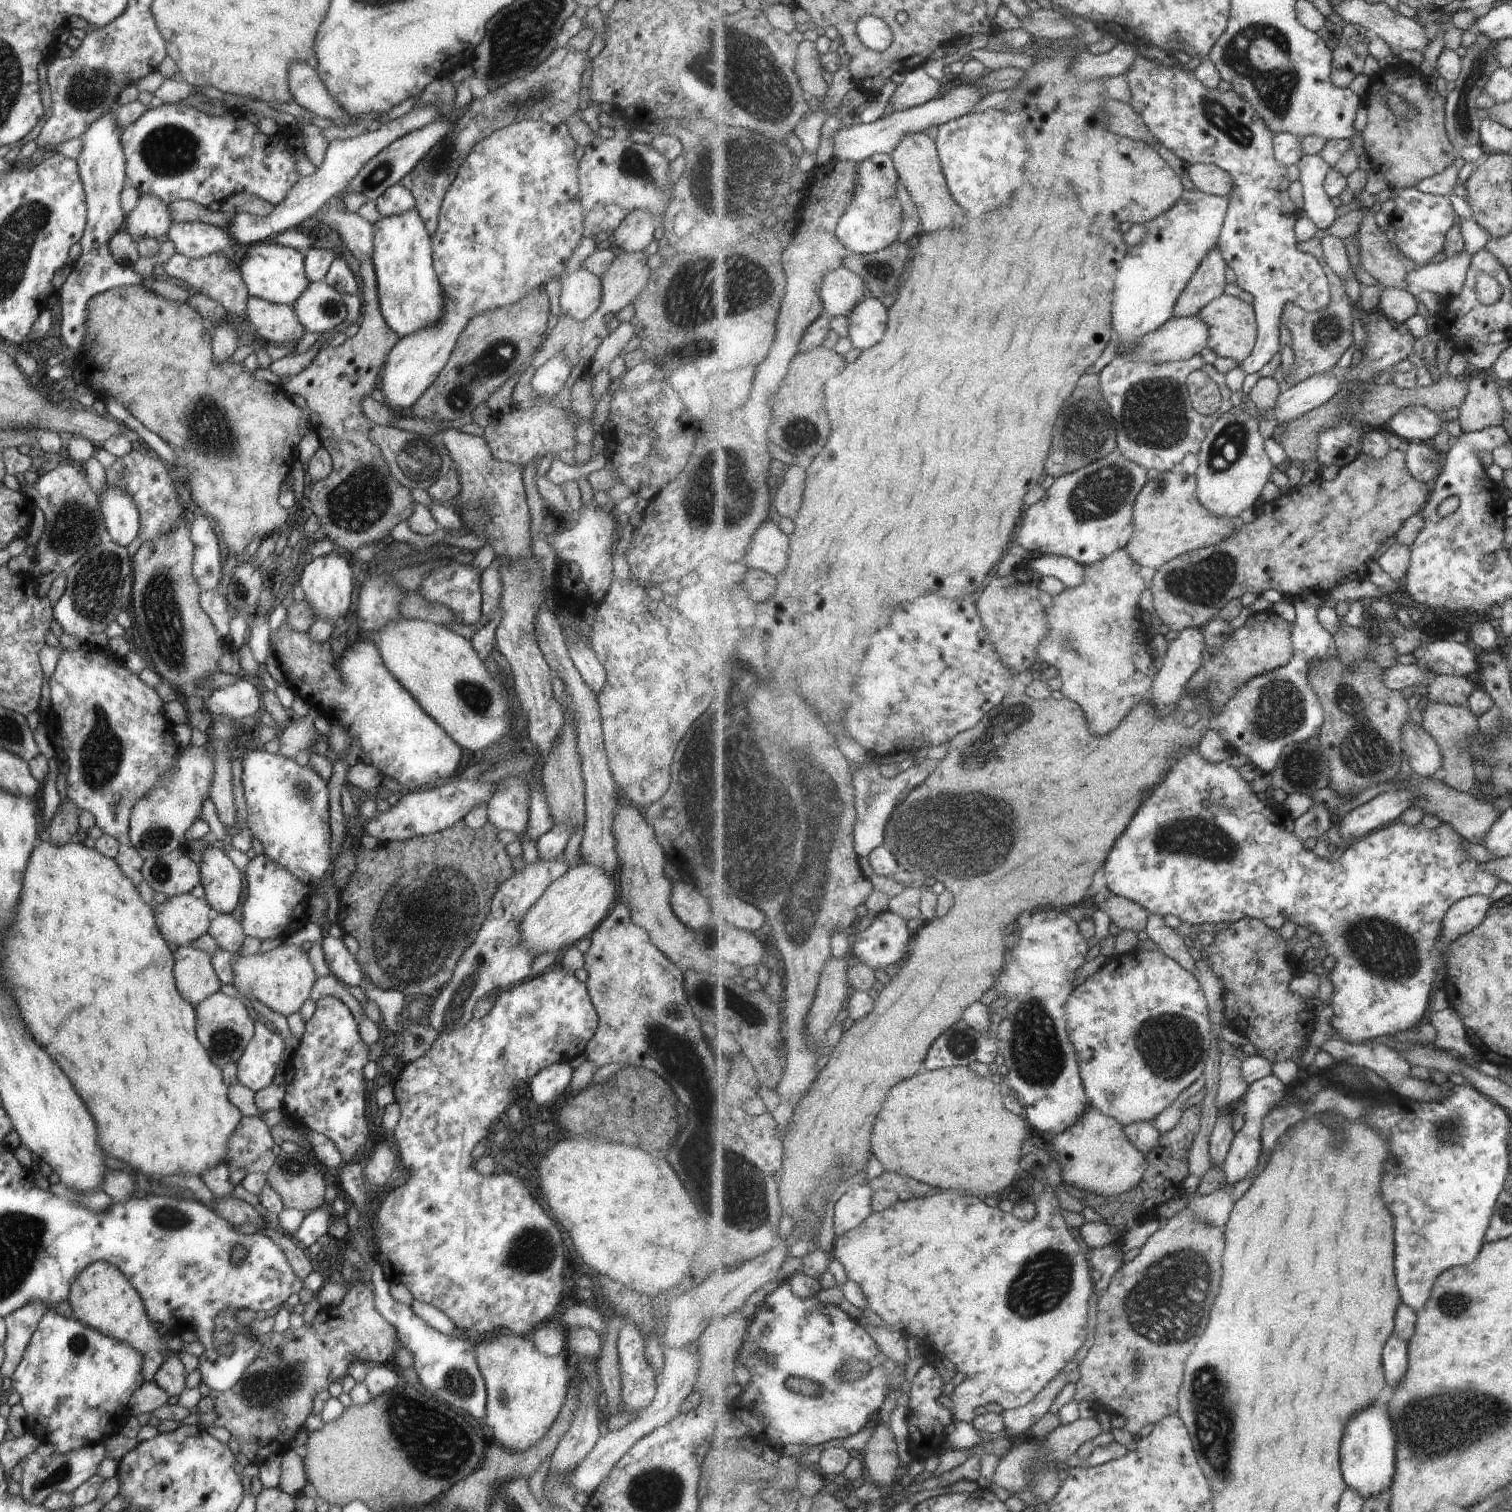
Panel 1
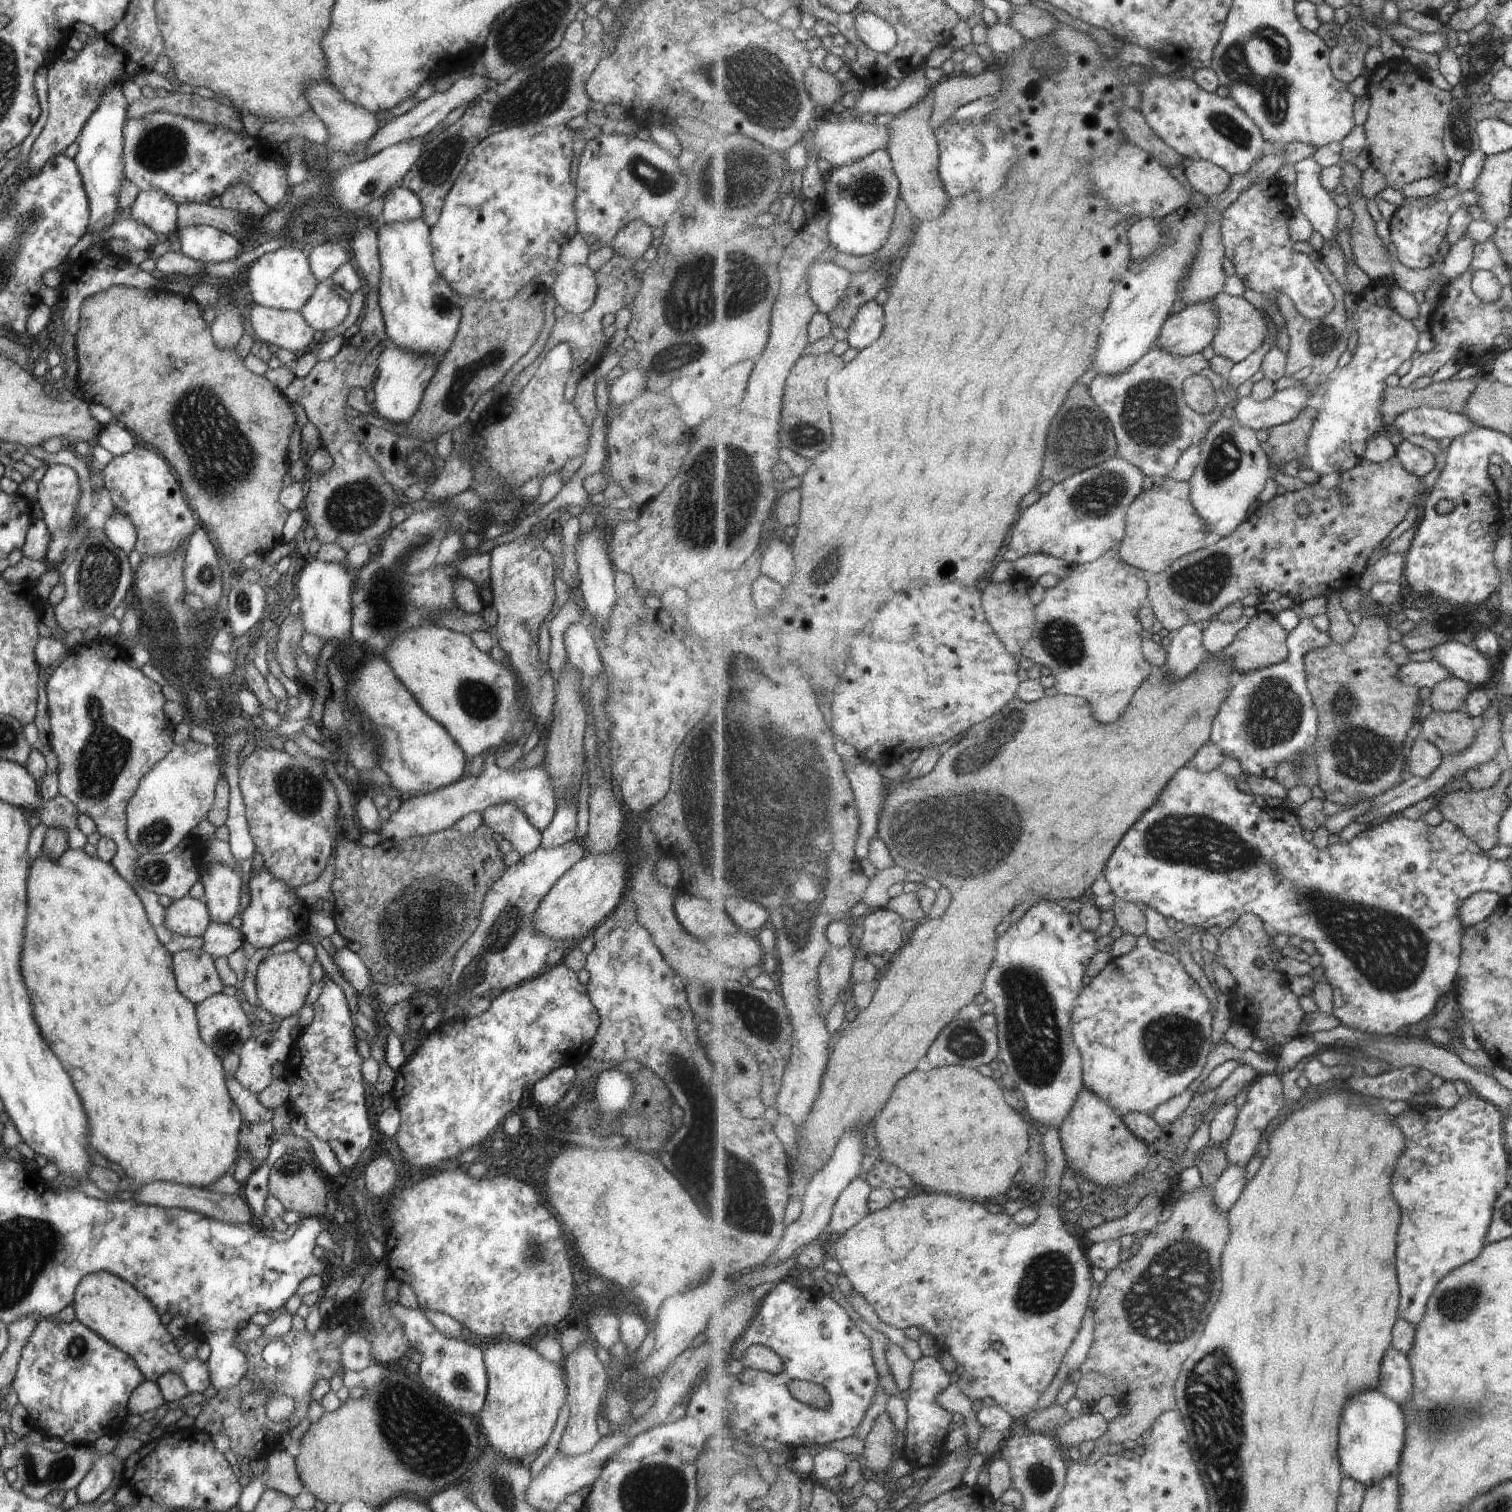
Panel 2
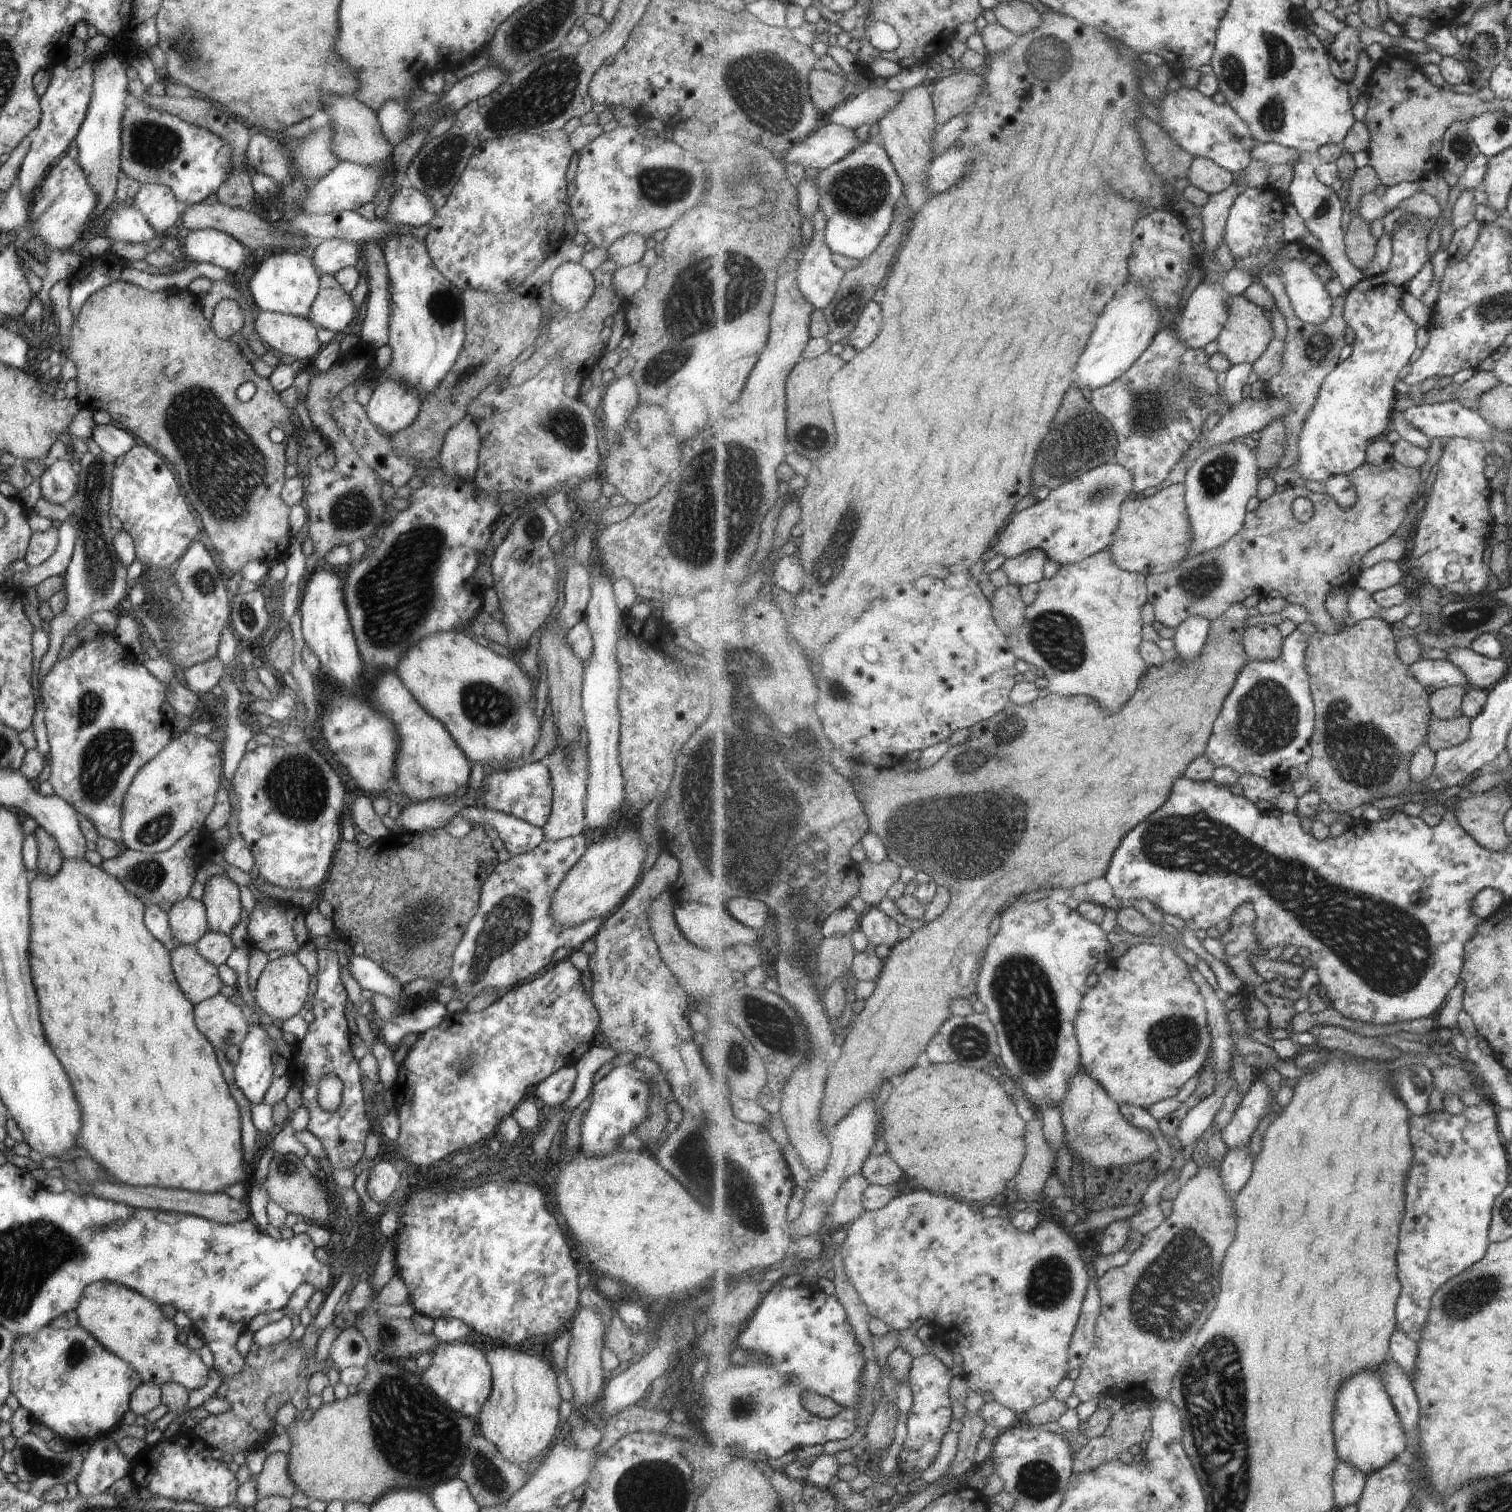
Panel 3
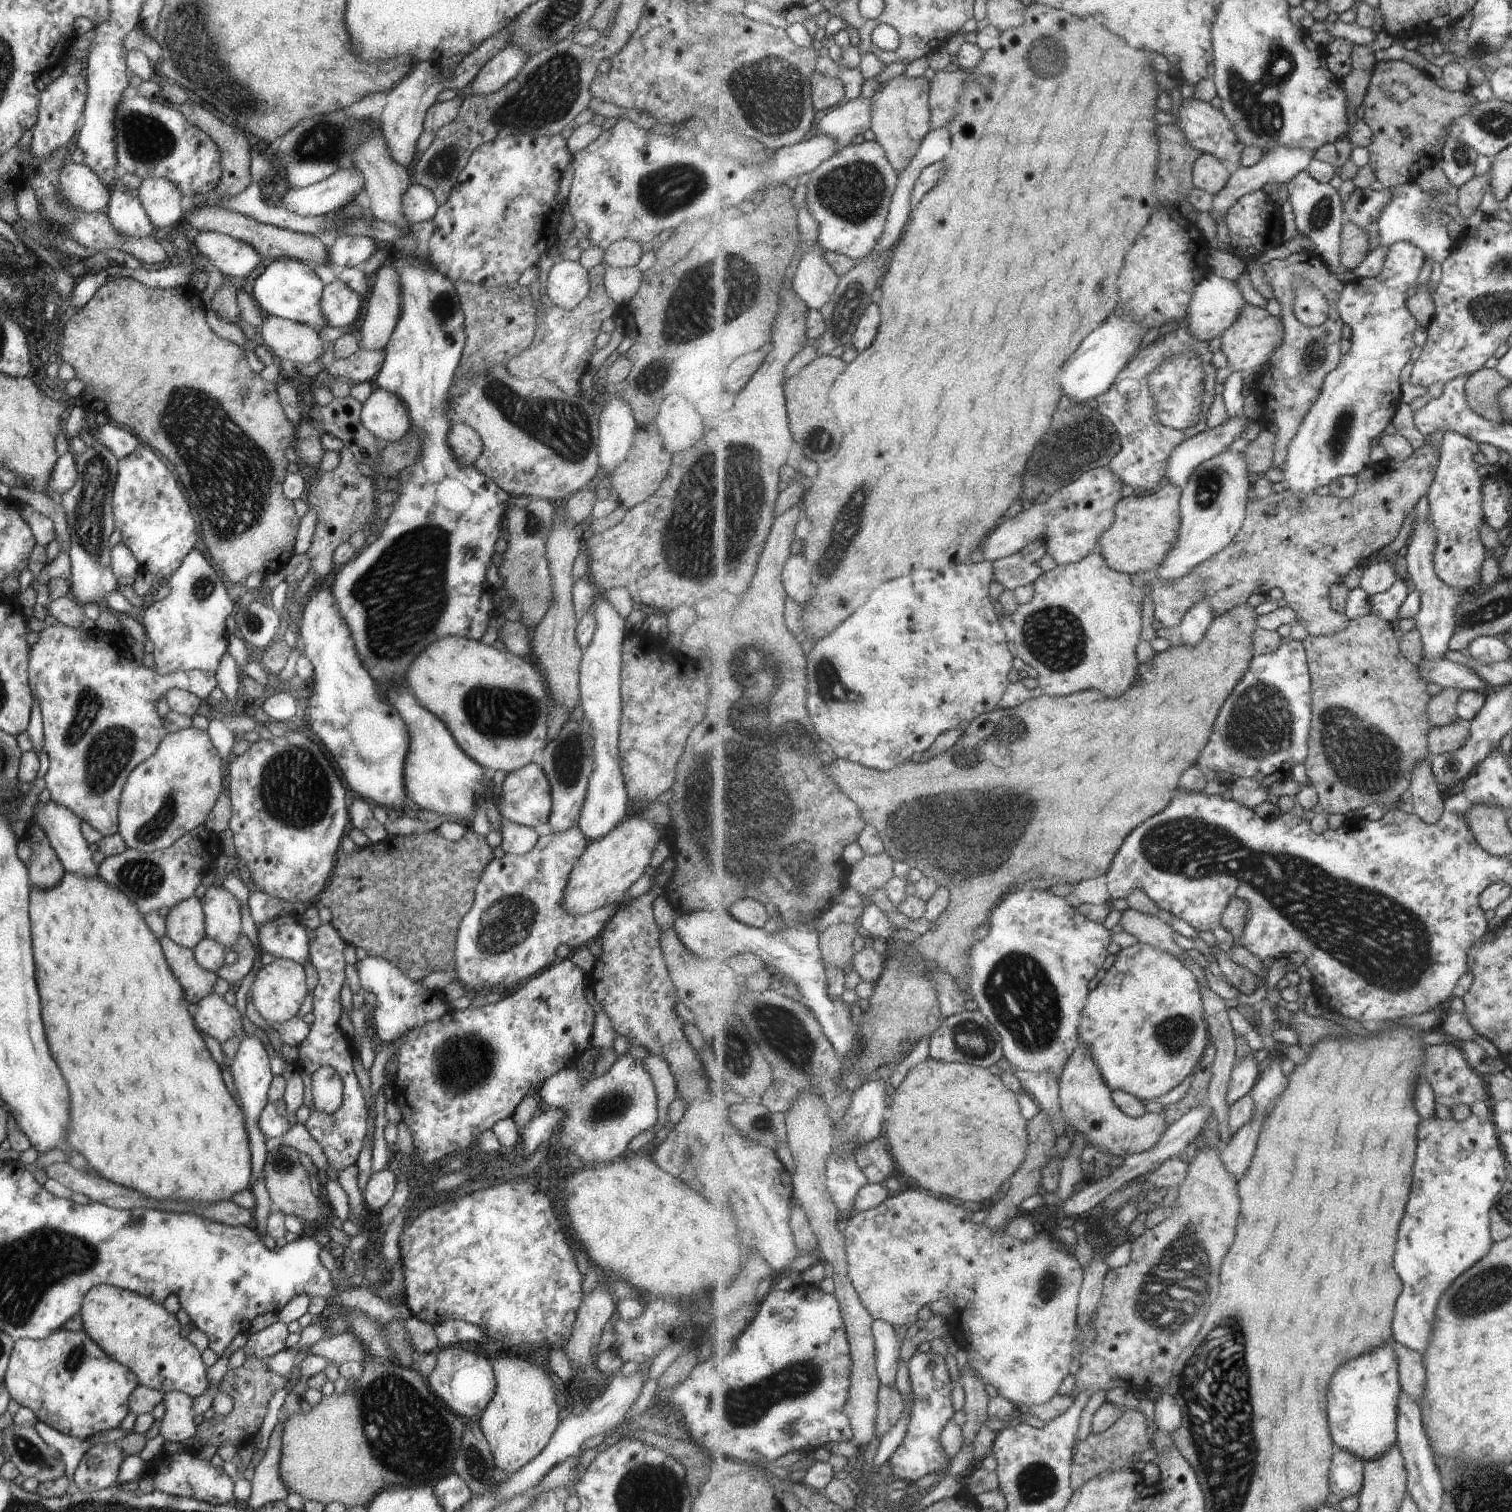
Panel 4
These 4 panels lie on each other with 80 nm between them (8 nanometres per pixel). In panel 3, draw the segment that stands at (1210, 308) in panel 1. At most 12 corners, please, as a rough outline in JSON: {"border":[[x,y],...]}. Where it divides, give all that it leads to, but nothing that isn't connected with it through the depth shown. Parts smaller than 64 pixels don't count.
{"border":[[1231,295],[1216,344],[1233,365],[1253,363],[1277,338],[1271,316]]}

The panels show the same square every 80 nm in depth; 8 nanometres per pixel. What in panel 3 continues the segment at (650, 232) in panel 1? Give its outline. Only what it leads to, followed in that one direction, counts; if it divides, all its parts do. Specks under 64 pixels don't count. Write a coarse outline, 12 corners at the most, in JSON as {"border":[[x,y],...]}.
{"border":[[641,234],[619,236],[607,249],[616,267],[637,263],[646,251]]}

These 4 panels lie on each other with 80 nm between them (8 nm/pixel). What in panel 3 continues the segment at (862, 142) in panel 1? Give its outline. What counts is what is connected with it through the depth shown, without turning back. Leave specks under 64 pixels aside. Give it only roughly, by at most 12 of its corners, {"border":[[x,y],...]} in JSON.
{"border":[[829,123],[780,158],[821,170],[861,144],[855,130]]}

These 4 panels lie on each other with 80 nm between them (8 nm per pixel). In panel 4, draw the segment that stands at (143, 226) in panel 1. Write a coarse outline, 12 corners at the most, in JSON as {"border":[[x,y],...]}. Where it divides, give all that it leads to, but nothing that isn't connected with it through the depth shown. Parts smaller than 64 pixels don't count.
{"border":[[149,176],[135,194],[155,228],[183,221],[181,192]]}

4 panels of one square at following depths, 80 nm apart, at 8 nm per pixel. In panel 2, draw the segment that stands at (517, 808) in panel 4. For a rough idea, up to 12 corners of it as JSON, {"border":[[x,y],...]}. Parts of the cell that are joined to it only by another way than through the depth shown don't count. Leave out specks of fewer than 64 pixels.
{"border":[[485,760],[482,773],[409,796],[381,839],[436,833],[465,814],[514,802],[539,832],[554,792],[542,765]]}

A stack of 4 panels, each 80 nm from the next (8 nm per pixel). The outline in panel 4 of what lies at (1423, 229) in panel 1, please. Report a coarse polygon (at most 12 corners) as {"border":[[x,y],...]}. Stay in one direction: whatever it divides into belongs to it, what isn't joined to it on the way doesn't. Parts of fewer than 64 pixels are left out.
{"border":[[1426,256],[1346,285],[1352,345],[1282,467],[1305,500],[1373,465],[1403,398]]}

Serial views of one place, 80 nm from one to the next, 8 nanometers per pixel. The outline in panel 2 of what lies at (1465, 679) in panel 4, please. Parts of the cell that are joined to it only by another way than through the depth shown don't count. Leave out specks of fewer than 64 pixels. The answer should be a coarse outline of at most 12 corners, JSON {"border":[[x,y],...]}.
{"border":[[1437,661],[1407,663],[1400,681],[1418,689],[1433,688],[1453,677]]}

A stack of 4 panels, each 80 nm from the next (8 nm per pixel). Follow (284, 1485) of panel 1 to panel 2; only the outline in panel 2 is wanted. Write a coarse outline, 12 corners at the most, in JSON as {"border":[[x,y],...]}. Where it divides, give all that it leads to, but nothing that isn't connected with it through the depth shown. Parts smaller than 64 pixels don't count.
{"border":[[290,1453],[265,1455],[264,1488],[290,1499],[304,1490]]}

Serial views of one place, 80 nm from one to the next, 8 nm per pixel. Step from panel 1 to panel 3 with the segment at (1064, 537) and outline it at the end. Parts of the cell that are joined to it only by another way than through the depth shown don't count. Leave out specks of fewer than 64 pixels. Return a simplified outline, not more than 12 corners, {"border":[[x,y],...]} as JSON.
{"border":[[1114,461],[1017,511],[991,555],[1061,566],[1116,541],[1136,480]]}

